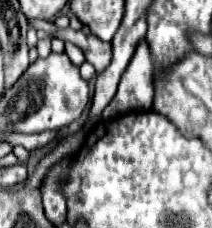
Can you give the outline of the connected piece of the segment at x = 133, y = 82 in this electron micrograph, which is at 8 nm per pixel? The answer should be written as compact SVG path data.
M144 40L142 44L138 44L134 58L122 74L114 100L102 112L104 118L114 118L120 114L128 114L132 110L150 110L154 98L150 66L154 66L154 62Z

